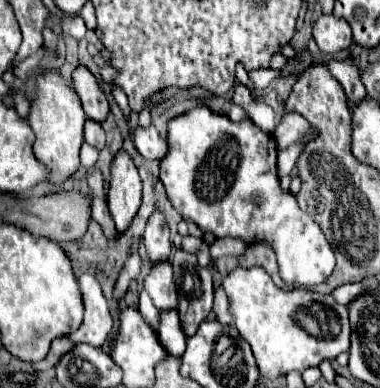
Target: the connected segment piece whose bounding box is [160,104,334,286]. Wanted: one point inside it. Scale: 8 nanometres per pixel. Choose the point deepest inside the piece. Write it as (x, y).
(221, 175)

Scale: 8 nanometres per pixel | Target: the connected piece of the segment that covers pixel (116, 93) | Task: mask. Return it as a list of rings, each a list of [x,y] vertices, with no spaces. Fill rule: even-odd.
[[[114,87],[112,89],[112,94],[113,94],[113,97],[114,97],[116,103],[118,104],[118,106],[122,110],[124,118],[128,122],[128,117],[129,117],[130,112],[131,112],[131,109],[130,109],[130,106],[129,106],[129,103],[128,103],[127,96],[118,87]]]

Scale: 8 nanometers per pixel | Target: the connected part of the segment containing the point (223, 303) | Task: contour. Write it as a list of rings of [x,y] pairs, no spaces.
[[[218,288],[214,292],[214,314],[216,314],[216,320],[222,322],[224,326],[230,326],[232,324],[232,318],[228,314],[228,296],[222,288]]]

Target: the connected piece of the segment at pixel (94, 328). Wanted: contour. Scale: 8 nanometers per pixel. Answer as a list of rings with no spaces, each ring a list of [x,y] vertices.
[[[82,274],[78,278],[78,284],[84,298],[84,322],[76,332],[68,334],[68,338],[74,344],[86,342],[92,346],[102,346],[110,334],[110,328],[114,326],[108,302],[94,274]]]

